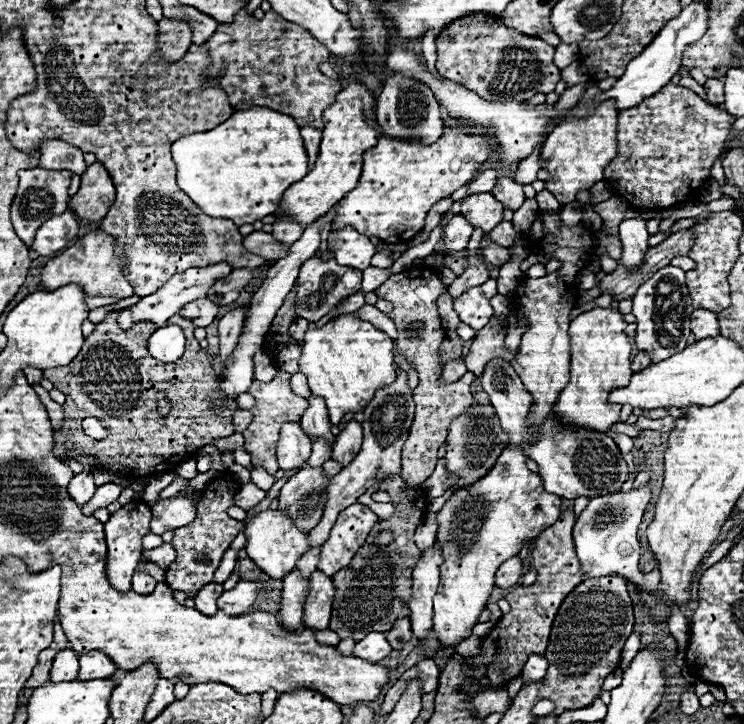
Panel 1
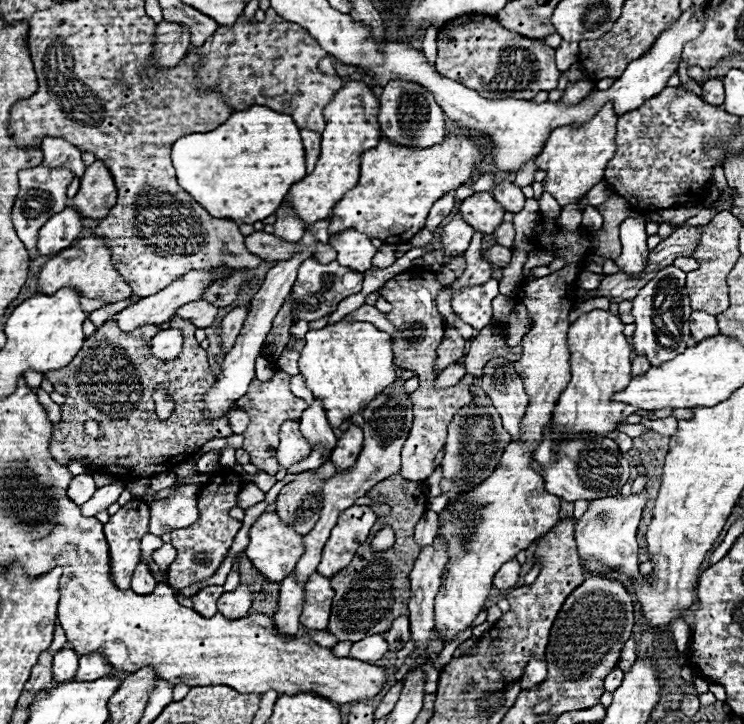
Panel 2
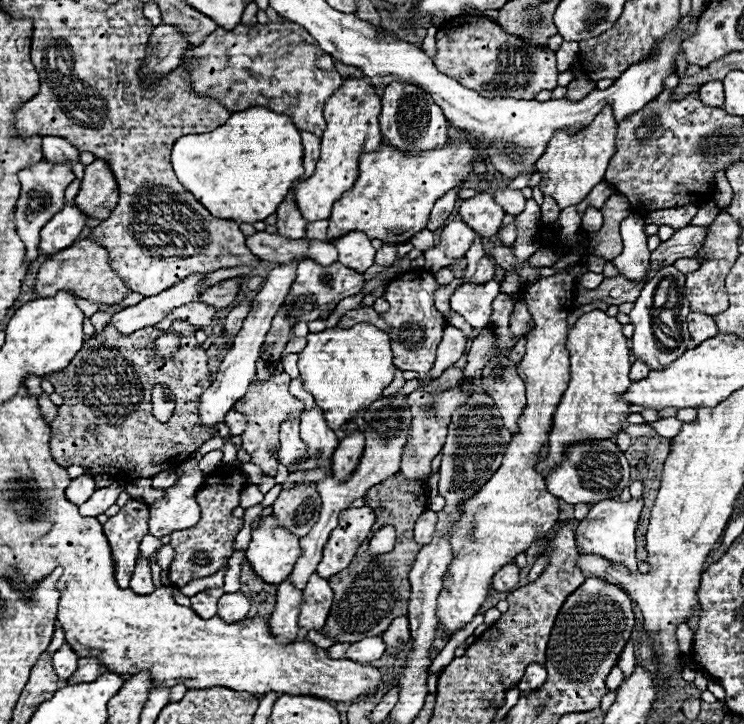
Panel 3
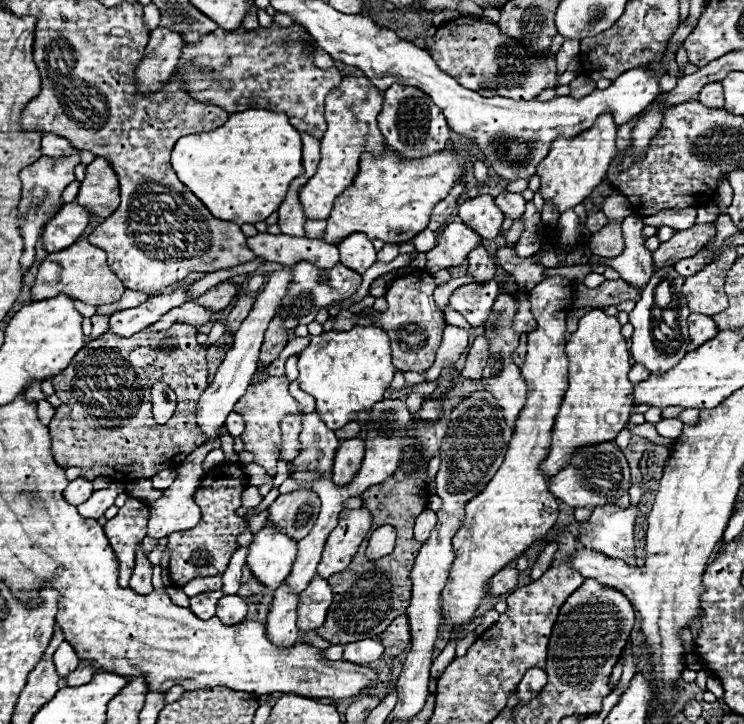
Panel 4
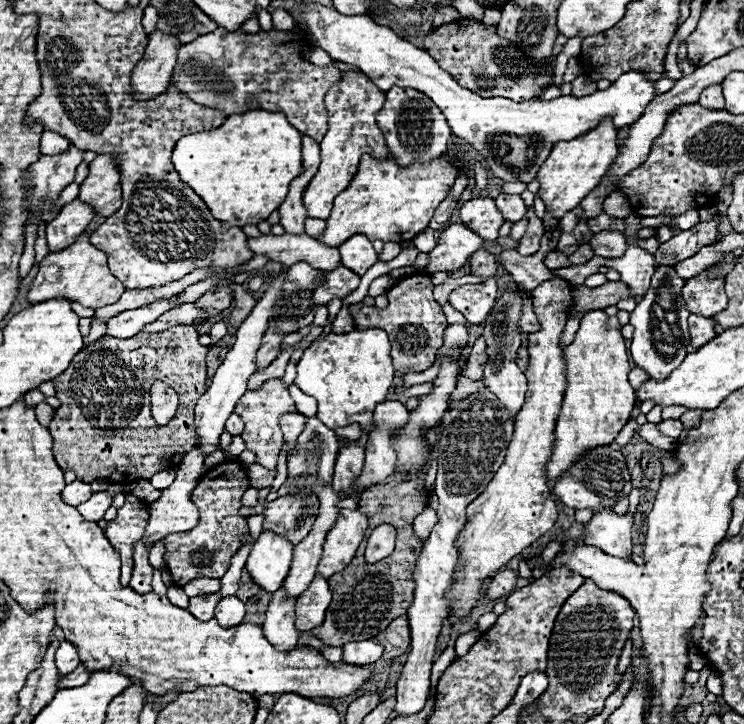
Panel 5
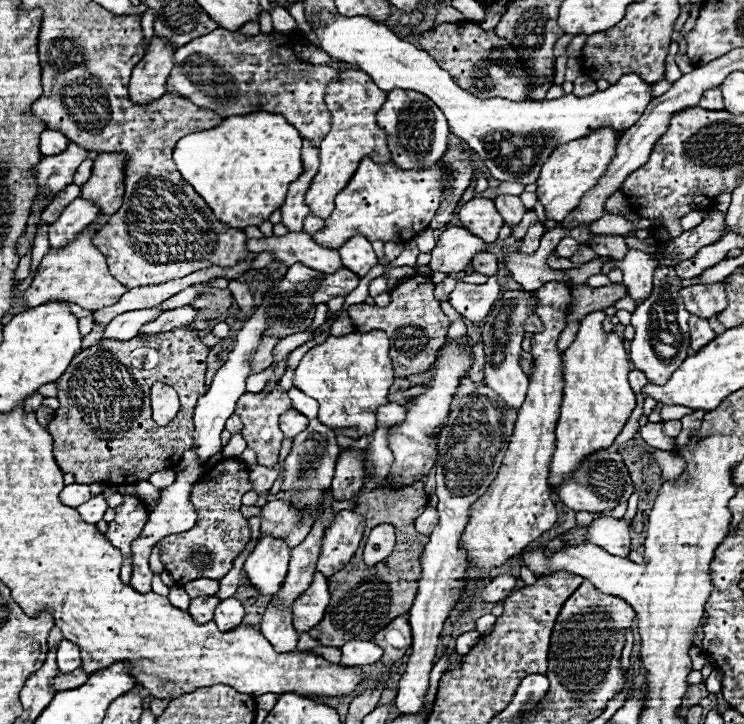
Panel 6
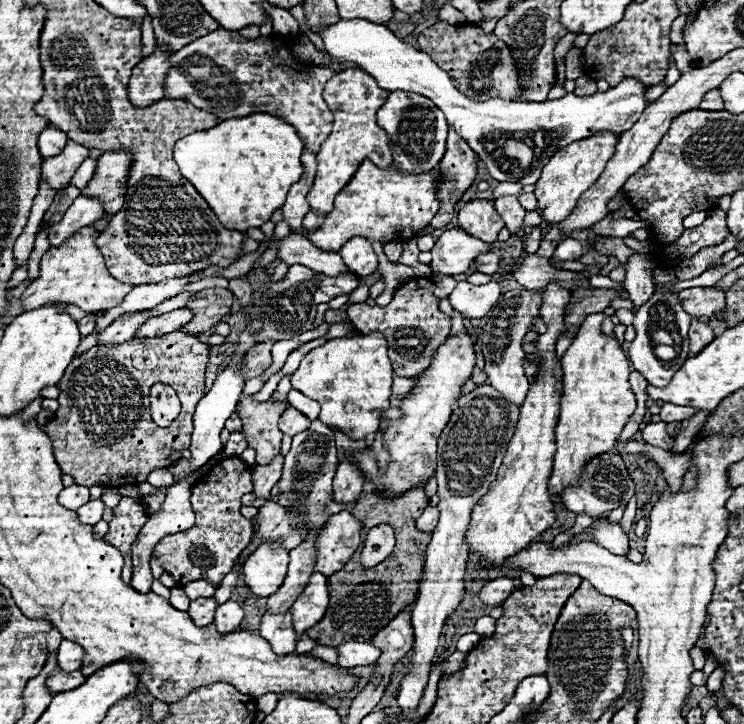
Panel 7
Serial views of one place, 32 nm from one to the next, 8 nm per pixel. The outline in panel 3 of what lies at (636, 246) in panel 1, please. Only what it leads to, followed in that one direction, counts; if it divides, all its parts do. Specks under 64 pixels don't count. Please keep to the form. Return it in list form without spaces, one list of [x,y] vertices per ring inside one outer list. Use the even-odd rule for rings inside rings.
[[[628,216],[620,226],[620,234],[624,240],[624,250],[610,262],[626,280],[646,282],[650,272],[650,250],[646,248],[644,220],[638,216]]]

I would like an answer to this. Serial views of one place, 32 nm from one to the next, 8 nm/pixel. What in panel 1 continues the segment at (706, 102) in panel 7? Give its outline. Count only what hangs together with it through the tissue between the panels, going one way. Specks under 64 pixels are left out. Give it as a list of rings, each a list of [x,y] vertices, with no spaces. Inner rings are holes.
[[[714,78],[706,80],[704,92],[706,92],[706,100],[710,104],[716,104],[718,106],[718,104],[724,102],[724,84],[722,84],[722,80],[714,80]]]

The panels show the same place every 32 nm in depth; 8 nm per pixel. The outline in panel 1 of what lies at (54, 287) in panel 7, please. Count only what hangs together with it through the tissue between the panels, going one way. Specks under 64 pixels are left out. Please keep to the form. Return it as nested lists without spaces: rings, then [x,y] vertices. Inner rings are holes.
[[[88,232],[82,236],[74,246],[62,250],[58,256],[54,256],[40,274],[40,288],[46,292],[52,292],[64,284],[78,284],[86,296],[112,296],[112,298],[128,298],[132,296],[132,286],[124,278],[120,270],[122,260],[114,256],[114,240],[108,238],[104,232]]]

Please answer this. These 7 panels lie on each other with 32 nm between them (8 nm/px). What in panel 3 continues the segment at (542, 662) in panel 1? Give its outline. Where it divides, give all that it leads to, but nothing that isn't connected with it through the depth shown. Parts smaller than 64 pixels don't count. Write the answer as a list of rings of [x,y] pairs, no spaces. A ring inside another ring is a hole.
[[[530,664],[530,668],[526,670],[524,678],[518,684],[520,694],[522,696],[528,696],[528,694],[536,692],[544,682],[546,682],[546,668],[540,666],[540,664]]]

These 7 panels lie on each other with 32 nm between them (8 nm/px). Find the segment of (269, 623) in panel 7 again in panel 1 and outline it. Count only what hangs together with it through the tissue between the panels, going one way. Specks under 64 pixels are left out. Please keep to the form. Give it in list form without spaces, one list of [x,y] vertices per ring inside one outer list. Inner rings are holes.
[[[298,570],[284,576],[282,600],[280,600],[280,610],[278,610],[278,622],[284,630],[296,632],[300,628],[306,594],[308,594],[308,580],[304,580]]]

